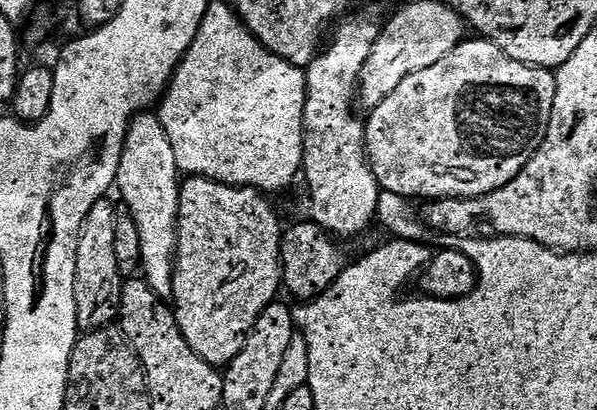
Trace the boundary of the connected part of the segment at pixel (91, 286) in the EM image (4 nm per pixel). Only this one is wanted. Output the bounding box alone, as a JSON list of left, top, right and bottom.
[76,199,123,333]

